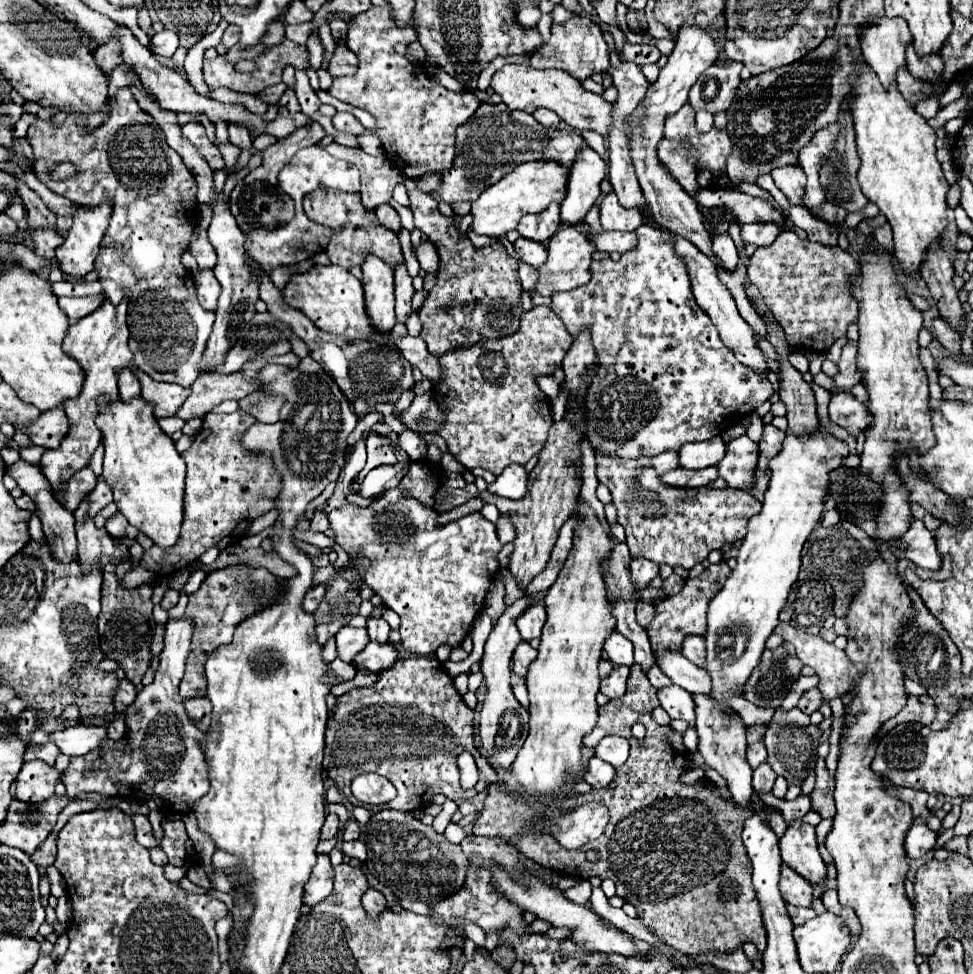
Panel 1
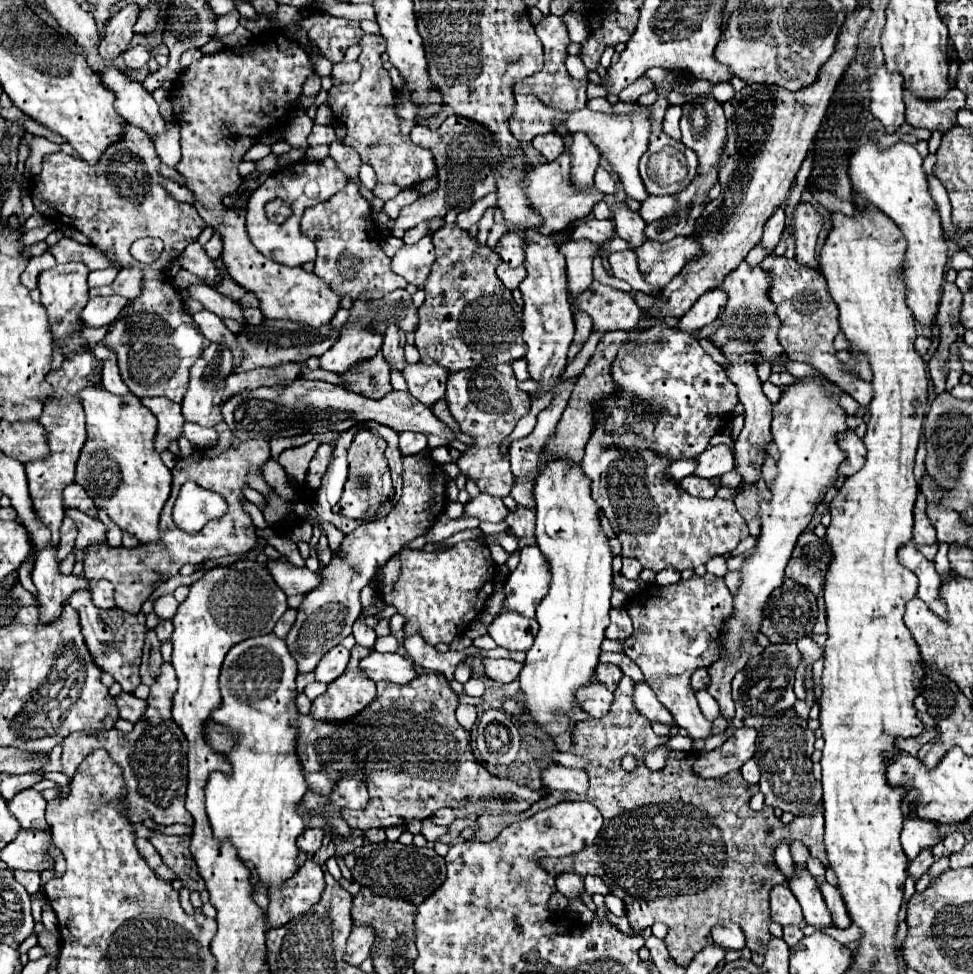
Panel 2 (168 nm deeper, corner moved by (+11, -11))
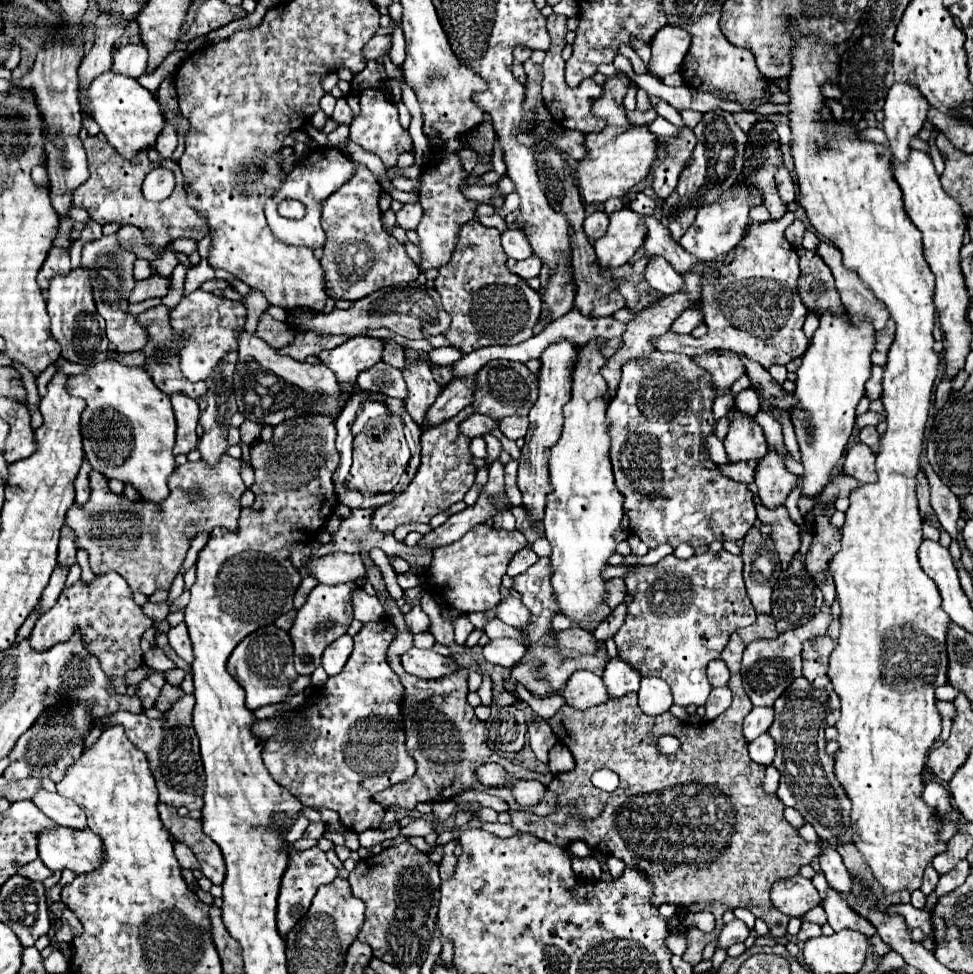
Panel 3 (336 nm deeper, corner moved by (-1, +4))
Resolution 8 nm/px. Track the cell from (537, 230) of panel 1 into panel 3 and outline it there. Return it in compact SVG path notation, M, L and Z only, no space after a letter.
M506 230L502 234L502 246L504 252L508 254L508 258L514 260L526 260L532 252L530 252L530 244L526 244L526 236L522 236L522 232L518 230Z

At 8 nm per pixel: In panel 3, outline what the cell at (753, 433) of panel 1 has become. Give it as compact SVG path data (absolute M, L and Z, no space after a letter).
M746 388L742 390L740 394L736 394L736 404L734 404L738 410L746 412L746 414L756 414L760 410L760 400L758 400L758 394L752 390L752 388Z

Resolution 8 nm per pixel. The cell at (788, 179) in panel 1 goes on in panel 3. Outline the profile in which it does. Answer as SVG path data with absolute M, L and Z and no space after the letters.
M822 242L816 252L830 266L834 280L836 280L836 288L842 298L842 304L844 304L846 312L850 314L852 322L870 318L874 328L882 330L886 320L890 318L890 314L886 312L886 308L882 308L882 304L878 304L878 300L874 300L870 288L866 288L866 284L862 284L860 276L856 272L850 272L848 268L844 268L842 254L838 252L838 248Z

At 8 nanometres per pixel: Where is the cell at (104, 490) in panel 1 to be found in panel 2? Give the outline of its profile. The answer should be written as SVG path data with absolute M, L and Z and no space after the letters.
M64 517L62 527L60 527L60 543L58 543L58 559L64 559L72 549L74 549L74 541L76 541L76 523L70 517Z

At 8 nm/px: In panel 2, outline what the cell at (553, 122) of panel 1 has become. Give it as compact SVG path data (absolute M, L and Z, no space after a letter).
M558 133L538 135L532 139L532 145L536 151L540 151L546 157L546 161L554 161L564 151L564 143L562 143L562 137Z

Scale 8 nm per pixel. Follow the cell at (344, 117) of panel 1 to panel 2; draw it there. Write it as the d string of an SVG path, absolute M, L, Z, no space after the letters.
M336 139L330 143L330 157L338 163L340 171L346 173L348 185L328 201L308 207L302 215L302 233L318 247L314 273L322 277L334 291L340 295L348 293L352 299L358 299L358 295L380 299L394 289L404 289L408 283L390 269L390 257L380 247L380 229L372 223L368 201L358 191L358 153L354 147L346 147Z

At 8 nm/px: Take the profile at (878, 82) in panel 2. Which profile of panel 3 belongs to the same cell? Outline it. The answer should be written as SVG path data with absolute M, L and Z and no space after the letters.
M894 84L884 104L884 134L888 138L894 160L906 162L912 146L910 140L920 134L930 104L910 84Z

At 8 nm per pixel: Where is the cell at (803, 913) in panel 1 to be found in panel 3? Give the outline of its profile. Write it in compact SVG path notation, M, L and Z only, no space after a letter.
M802 922L802 928L800 928L800 932L798 932L798 940L800 942L806 942L806 940L810 940L810 938L814 938L814 936L818 936L820 934L820 926L818 924L810 924L810 922Z

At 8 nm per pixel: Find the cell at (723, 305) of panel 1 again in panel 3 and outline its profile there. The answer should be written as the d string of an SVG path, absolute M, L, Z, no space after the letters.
M768 452L756 470L756 486L762 504L770 510L784 506L788 494L796 488L796 476L786 472L784 462L776 452Z

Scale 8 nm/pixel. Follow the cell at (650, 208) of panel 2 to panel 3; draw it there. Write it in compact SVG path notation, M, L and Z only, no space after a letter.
M636 194L632 200L630 200L630 208L634 210L634 212L638 212L638 214L646 214L646 216L650 216L652 212L654 212L654 200L650 200L646 194Z

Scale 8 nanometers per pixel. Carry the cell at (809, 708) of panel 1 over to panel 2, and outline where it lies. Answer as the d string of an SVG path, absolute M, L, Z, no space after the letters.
M810 693L804 701L796 701L794 711L798 713L798 717L800 717L800 719L808 719L808 713L810 713L812 705L814 705L814 699L812 699L812 693Z

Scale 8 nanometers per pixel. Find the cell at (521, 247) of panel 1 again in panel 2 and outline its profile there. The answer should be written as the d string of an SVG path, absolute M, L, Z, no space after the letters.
M500 263L496 273L498 273L500 281L502 281L510 291L518 289L518 285L522 283L522 279L526 277L526 269L524 269L524 265L522 265L522 267L506 267L506 263Z

